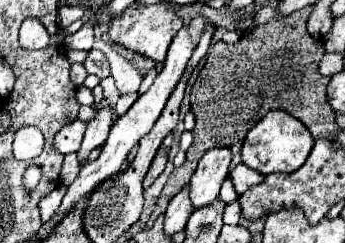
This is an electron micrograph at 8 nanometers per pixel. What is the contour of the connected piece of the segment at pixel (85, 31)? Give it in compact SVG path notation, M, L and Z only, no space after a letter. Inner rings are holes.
M86 22L76 34L64 38L64 46L72 50L90 50L94 44L94 22Z

